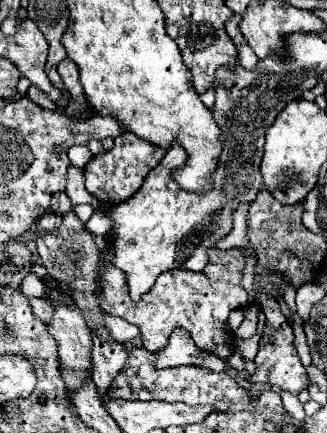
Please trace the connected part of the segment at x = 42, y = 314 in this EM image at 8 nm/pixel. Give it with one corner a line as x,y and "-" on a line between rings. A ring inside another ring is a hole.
29,298
29,304
33,306
33,314
39,316
43,322
51,318
51,304
47,304
45,300
41,300
41,298

